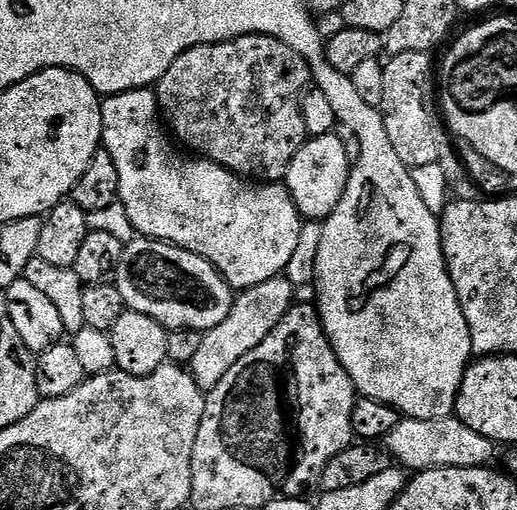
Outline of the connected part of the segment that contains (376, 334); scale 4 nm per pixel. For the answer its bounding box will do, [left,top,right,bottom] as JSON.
[314,91,474,420]

